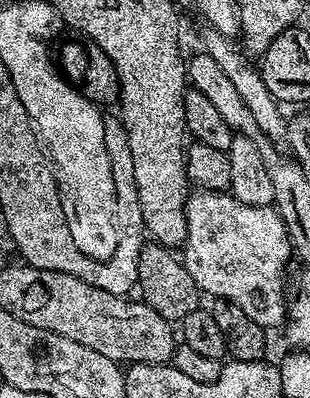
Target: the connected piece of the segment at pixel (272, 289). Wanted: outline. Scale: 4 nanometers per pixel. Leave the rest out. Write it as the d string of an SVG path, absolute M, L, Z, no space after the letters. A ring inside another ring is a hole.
M197 189L195 192L189 193L188 203L186 204L186 238L182 247L182 261L186 272L190 272L190 276L194 276L194 284L201 292L212 290L211 297L213 299L225 298L227 302L238 304L238 308L242 308L242 312L246 312L246 316L250 316L250 320L254 320L254 324L265 328L271 326L283 327L286 322L286 294L284 298L284 269L288 266L288 261L293 261L294 251L292 248L292 240L288 236L288 229L282 220L280 211L275 205L270 206L251 206L250 204L242 204L231 193L217 192L215 190Z

